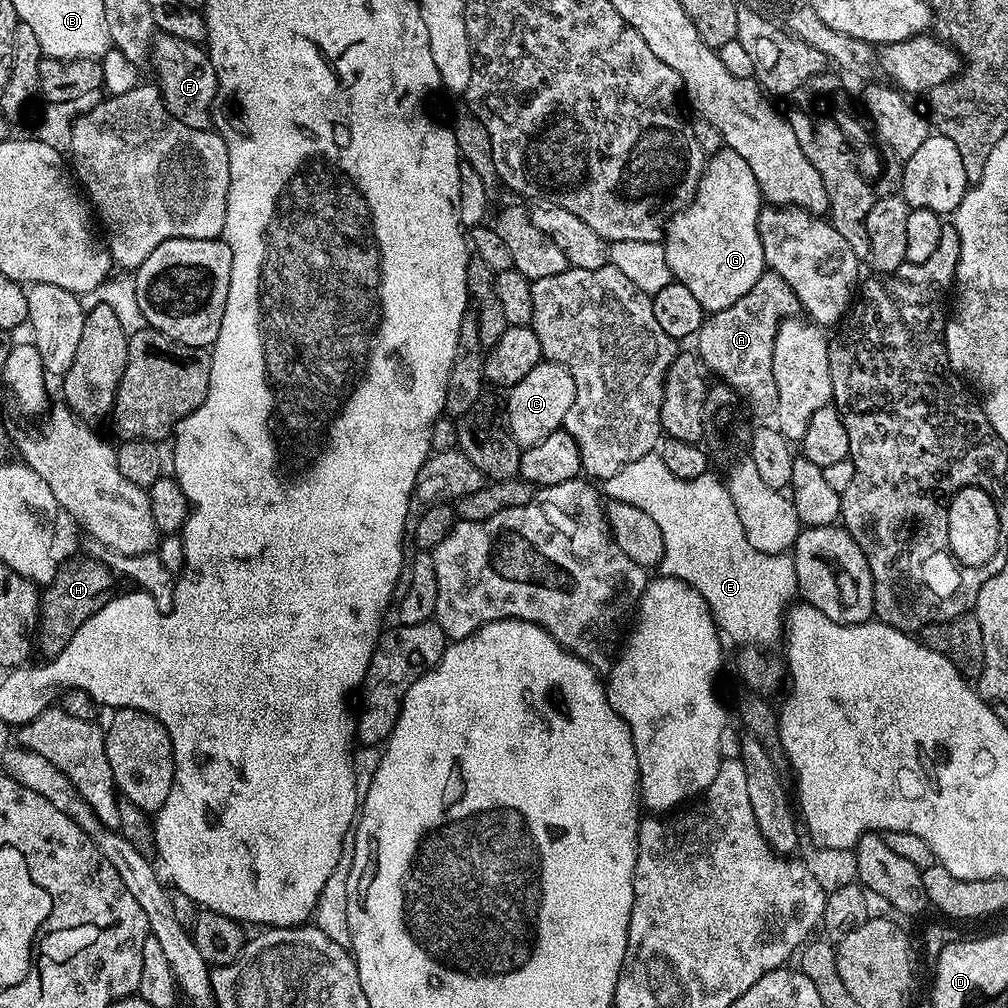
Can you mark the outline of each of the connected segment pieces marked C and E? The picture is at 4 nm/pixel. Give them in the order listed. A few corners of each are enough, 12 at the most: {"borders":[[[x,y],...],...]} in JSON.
{"borders":[[[542,362],[507,389],[521,449],[561,431],[574,406],[565,364]],[[653,454],[603,481],[658,522],[659,571],[736,646],[776,646],[791,555],[750,546],[727,483]]]}

